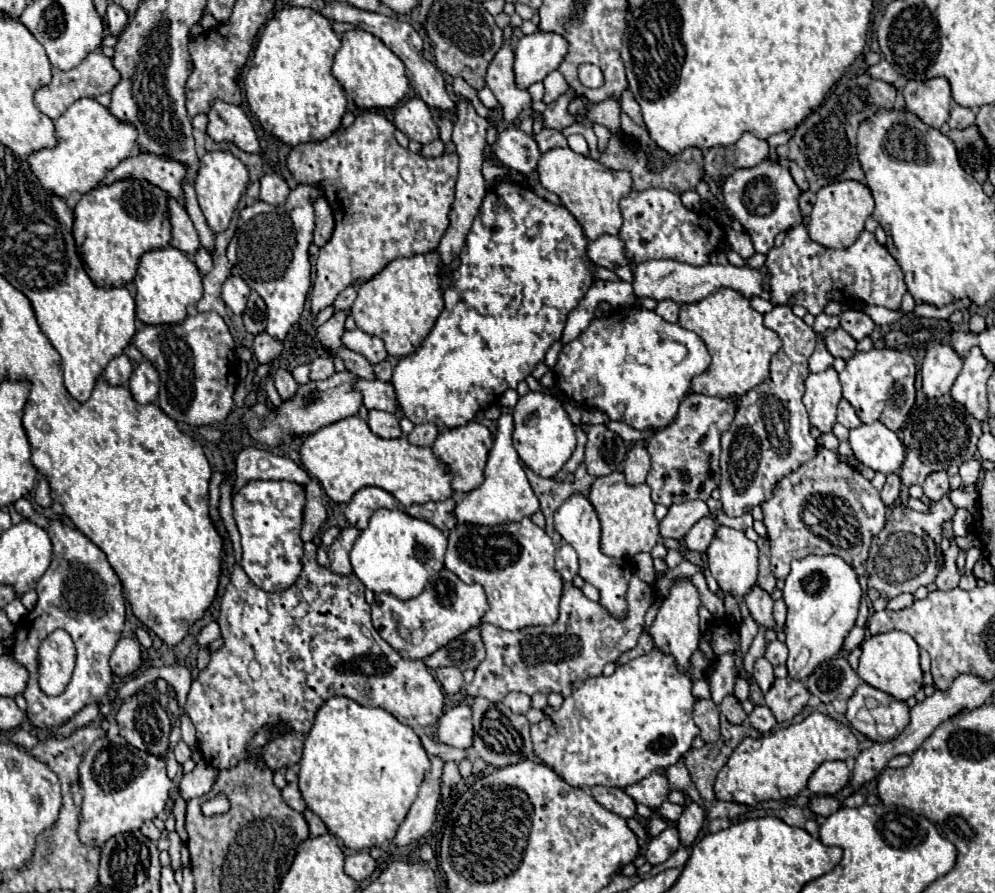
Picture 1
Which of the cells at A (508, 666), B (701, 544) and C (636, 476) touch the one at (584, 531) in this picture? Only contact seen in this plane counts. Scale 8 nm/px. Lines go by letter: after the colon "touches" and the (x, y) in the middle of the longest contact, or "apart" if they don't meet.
A: touches (611, 615)
B: apart
C: apart

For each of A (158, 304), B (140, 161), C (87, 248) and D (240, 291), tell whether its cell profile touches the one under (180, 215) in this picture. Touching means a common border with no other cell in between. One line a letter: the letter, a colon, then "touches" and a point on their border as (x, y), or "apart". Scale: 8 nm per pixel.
A: touches (180, 249)
B: touches (177, 199)
C: touches (168, 220)
D: apart

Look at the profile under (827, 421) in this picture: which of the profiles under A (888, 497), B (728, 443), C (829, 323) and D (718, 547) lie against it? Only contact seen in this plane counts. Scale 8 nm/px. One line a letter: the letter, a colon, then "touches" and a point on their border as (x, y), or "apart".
A: apart
B: touches (803, 400)
C: apart
D: apart

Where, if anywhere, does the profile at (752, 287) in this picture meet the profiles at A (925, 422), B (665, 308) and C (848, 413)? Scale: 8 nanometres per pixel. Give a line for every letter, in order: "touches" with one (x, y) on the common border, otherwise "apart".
A: apart
B: touches (670, 299)
C: apart

